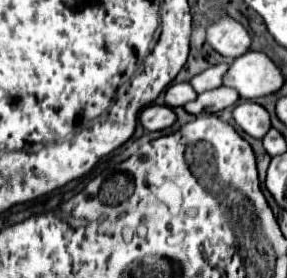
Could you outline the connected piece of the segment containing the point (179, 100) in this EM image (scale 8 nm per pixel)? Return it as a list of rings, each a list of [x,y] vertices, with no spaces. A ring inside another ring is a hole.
[[[184,82],[184,84],[172,84],[168,90],[166,90],[166,104],[170,106],[170,108],[176,108],[176,106],[184,106],[186,102],[192,102],[192,100],[196,100],[196,92],[194,92],[194,88],[188,84],[188,82]]]

